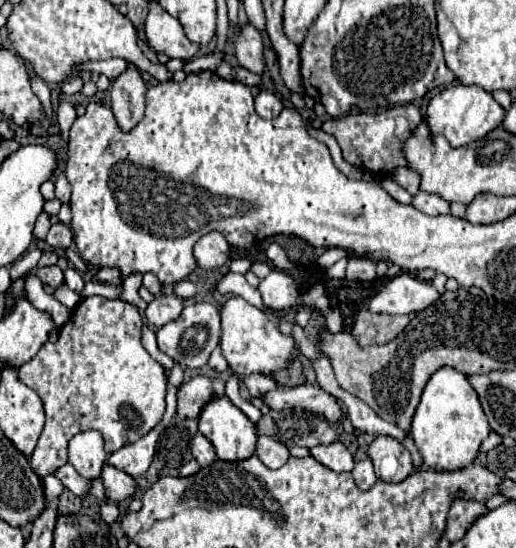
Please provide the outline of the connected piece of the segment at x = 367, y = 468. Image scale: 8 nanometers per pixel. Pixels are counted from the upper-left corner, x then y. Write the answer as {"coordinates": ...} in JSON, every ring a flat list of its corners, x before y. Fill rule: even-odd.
{"coordinates":[[370,459,358,461,356,467,352,469,352,477,354,477,354,483,358,485,358,489,368,491,376,483,376,475,374,475,374,469,372,469,372,461]]}

